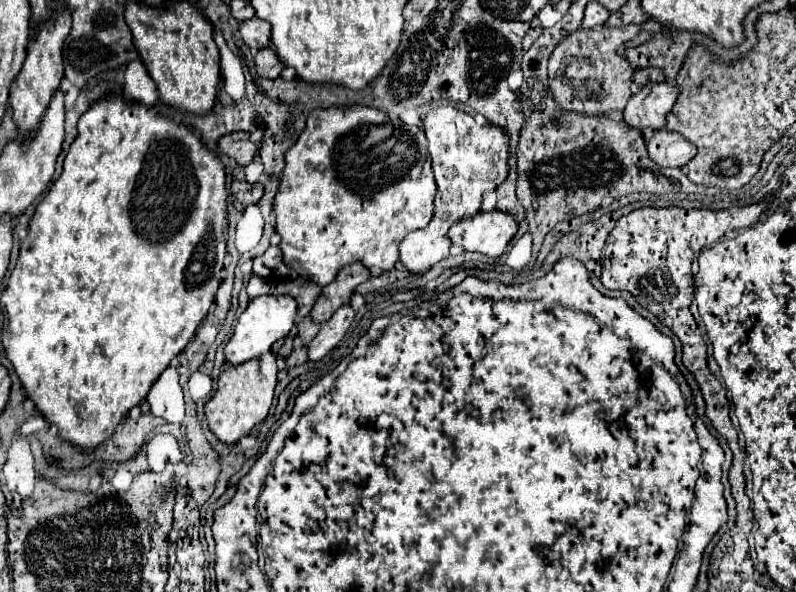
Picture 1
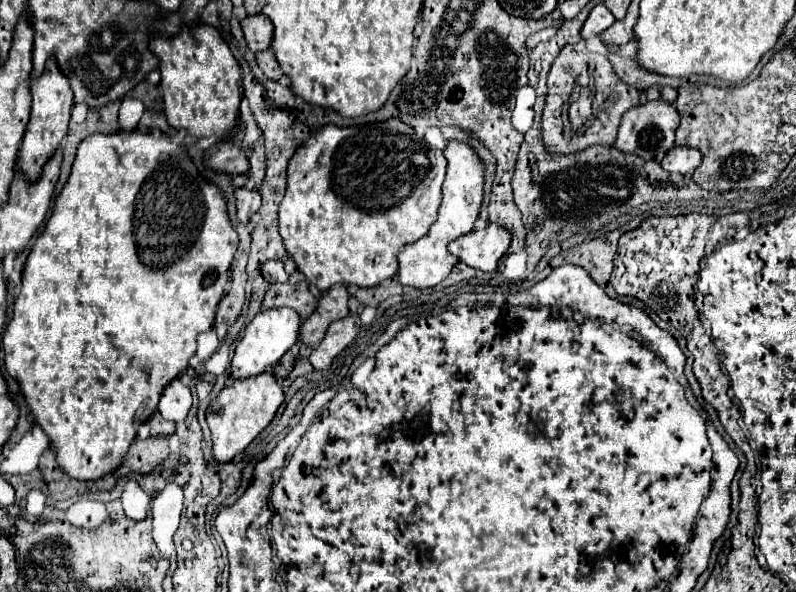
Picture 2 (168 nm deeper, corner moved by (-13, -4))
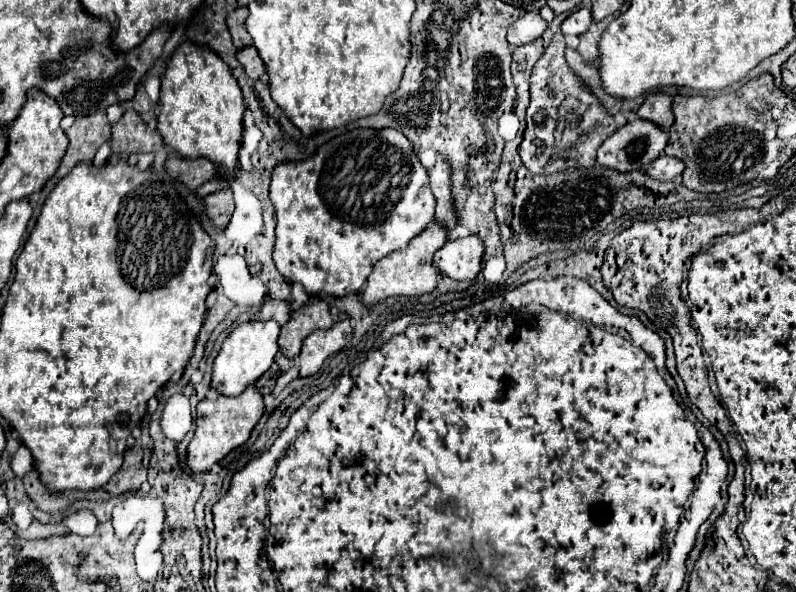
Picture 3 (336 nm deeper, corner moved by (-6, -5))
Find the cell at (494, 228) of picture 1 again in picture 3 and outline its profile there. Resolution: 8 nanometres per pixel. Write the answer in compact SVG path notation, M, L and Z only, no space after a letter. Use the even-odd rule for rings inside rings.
M466 236L446 242L434 254L436 268L454 280L474 280L480 274L484 242L478 236Z

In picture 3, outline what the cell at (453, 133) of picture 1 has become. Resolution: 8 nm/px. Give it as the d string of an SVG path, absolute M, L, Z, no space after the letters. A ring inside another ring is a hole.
M434 220L426 226L416 238L410 240L410 244L404 250L392 252L388 258L376 262L372 276L366 282L366 288L362 290L364 304L376 304L388 296L422 296L436 288L438 282L438 270L432 266L434 252L448 242L448 228L442 224L442 220Z

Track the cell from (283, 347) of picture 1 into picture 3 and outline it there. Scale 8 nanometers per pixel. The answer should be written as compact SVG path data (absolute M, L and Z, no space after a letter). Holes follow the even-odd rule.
M274 362L258 380L256 380L256 388L260 390L260 394L270 394L272 390L274 390L274 386L276 386L276 380L278 380L278 374L280 374L280 368L278 368L278 364Z

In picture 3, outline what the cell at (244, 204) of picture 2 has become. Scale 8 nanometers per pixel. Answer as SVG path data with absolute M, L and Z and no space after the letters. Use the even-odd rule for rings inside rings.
M230 188L214 192L214 194L204 198L204 204L206 204L208 218L218 228L226 228L230 218L232 218L232 214L234 214L234 192Z

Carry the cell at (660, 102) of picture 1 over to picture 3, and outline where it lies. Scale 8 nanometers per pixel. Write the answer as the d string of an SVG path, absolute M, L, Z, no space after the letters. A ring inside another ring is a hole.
M632 120L616 130L598 148L598 164L620 172L642 170L656 160L668 144L668 134L648 120Z

